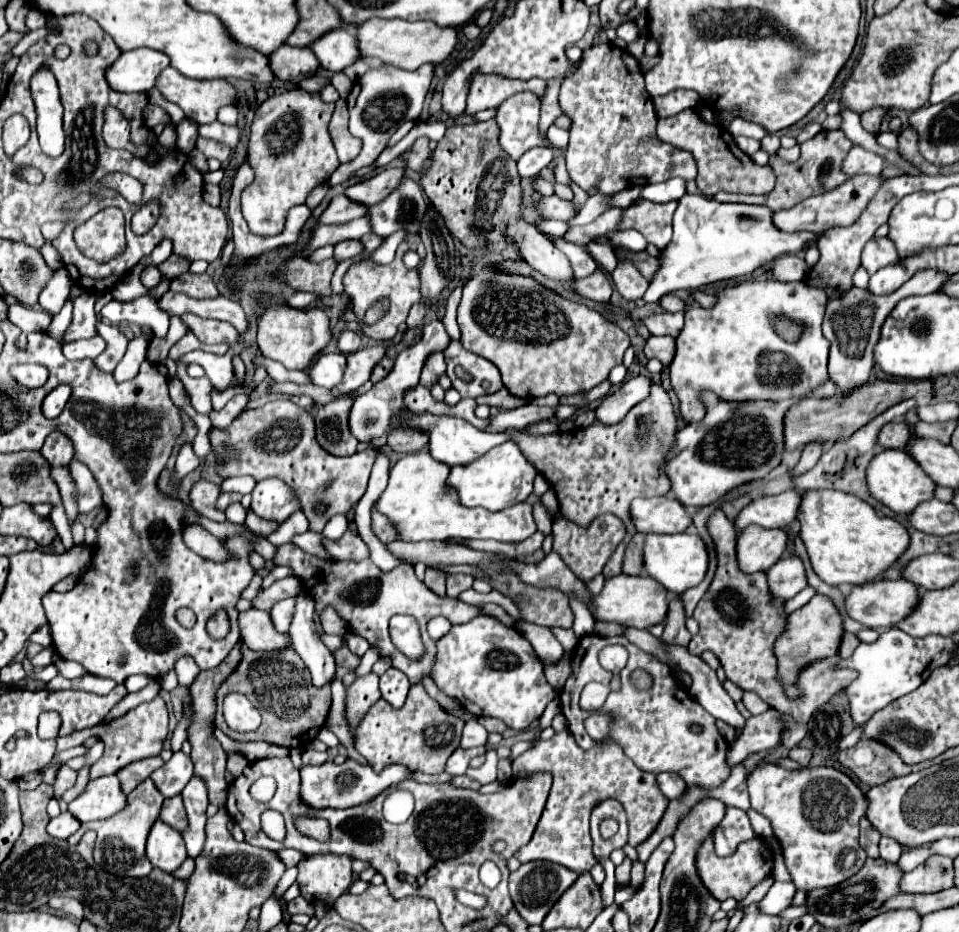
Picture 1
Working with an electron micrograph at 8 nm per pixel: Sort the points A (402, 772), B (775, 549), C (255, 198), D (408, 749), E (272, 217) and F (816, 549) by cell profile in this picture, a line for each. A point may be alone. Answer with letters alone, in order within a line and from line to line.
A
B
C E
D
F

